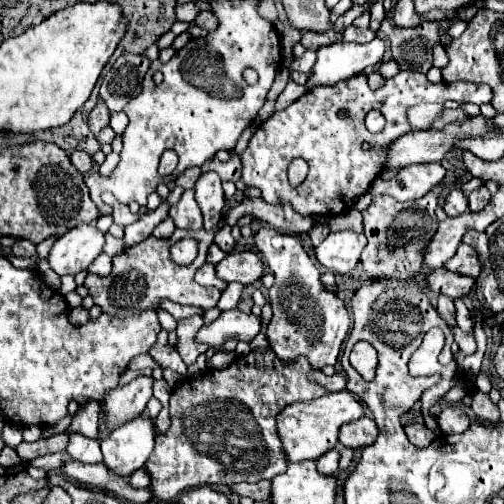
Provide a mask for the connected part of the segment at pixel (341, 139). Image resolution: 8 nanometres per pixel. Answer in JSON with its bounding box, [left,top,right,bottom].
[242,71,492,215]

